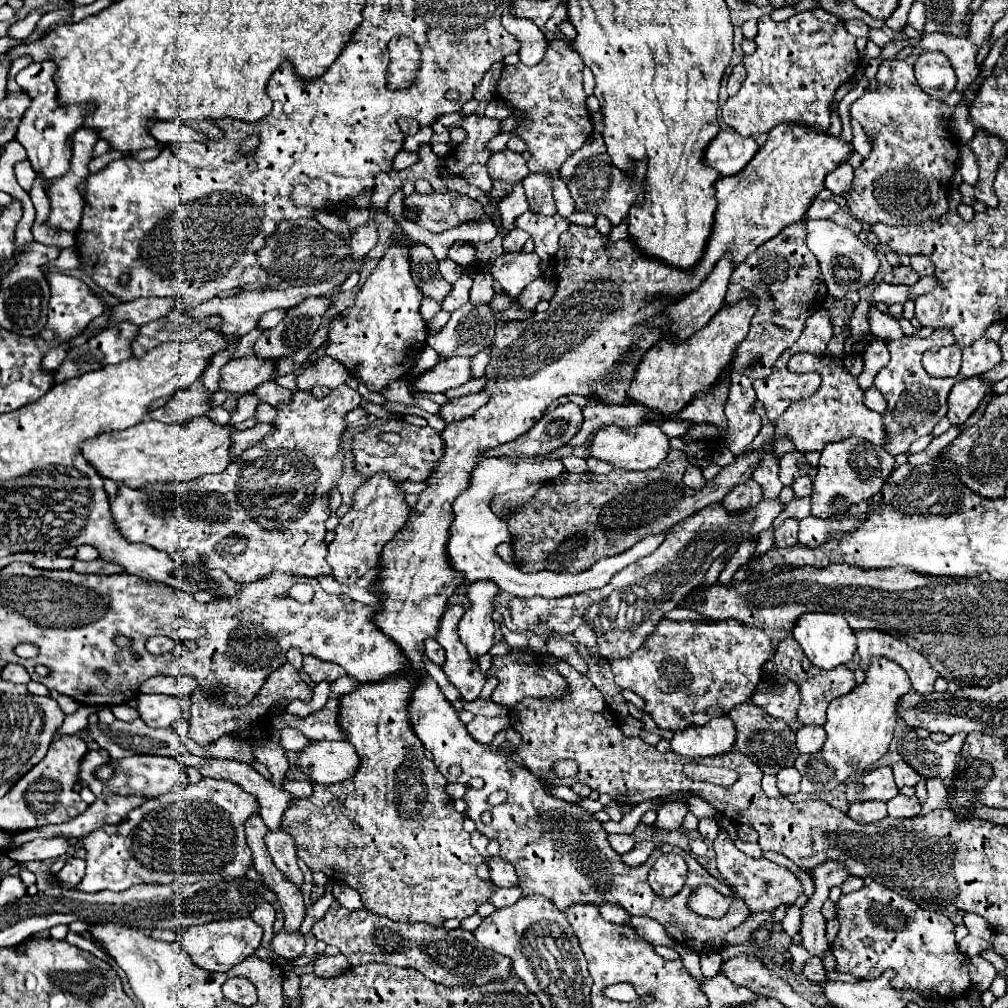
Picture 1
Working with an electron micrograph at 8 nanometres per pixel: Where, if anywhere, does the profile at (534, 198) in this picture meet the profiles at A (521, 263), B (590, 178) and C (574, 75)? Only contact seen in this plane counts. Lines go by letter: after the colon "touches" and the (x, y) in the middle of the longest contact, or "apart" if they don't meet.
A: apart
B: apart
C: touches (552, 185)

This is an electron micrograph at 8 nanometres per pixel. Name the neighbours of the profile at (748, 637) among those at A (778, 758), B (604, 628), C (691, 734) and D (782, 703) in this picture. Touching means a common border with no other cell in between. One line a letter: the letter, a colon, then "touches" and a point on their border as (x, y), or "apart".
A: touches (738, 704)
B: touches (641, 647)
C: touches (700, 724)
D: touches (756, 686)

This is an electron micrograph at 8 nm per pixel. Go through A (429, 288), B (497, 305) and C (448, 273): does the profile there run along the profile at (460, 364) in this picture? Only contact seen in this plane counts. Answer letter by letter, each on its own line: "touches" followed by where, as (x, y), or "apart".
A: apart
B: apart
C: apart

